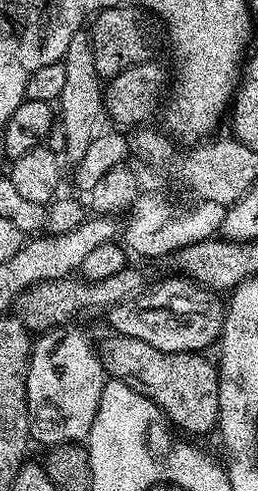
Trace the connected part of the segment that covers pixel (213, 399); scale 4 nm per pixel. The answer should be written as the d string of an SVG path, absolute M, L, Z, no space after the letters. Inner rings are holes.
M120 336L109 337L113 338L107 339L103 344L100 343L99 353L101 363L105 365L106 375L110 379L127 384L131 388L135 388L135 392L147 396L147 400L151 400L158 406L178 431L186 430L186 432L181 431L186 435L205 434L208 430L212 431L216 427L219 416L219 380L217 379L219 370L214 363L212 366L205 359L204 353L180 354L179 352L171 352L164 354L162 350L151 348L151 344L143 344L143 340Z

